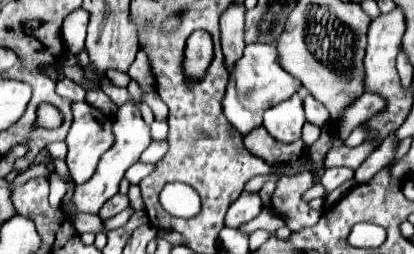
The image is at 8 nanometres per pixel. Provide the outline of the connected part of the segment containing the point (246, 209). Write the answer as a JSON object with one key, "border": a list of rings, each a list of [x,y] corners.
{"border":[[[241,194],[241,198],[237,198],[227,214],[225,214],[225,226],[227,228],[239,228],[243,222],[253,220],[257,214],[261,212],[261,202],[259,202],[259,194]]]}

